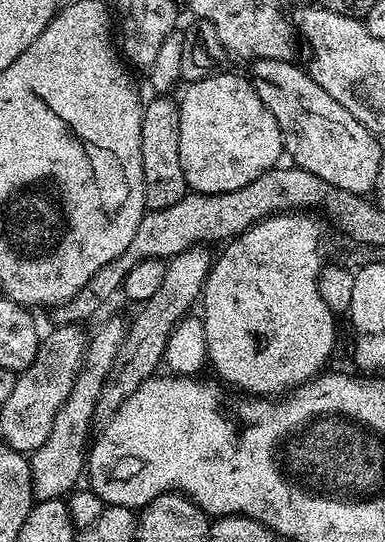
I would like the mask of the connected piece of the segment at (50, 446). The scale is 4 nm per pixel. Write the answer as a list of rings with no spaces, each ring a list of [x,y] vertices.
[[[110,321],[94,338],[89,338],[85,346],[85,356],[75,375],[68,397],[56,411],[52,419],[51,431],[40,448],[29,454],[32,487],[35,501],[62,499],[79,484],[84,477],[84,454],[88,449],[86,436],[92,433],[90,420],[96,407],[96,399],[100,399],[100,387],[104,387],[104,379],[112,367],[112,359],[118,350],[118,344],[124,336],[123,326]]]

